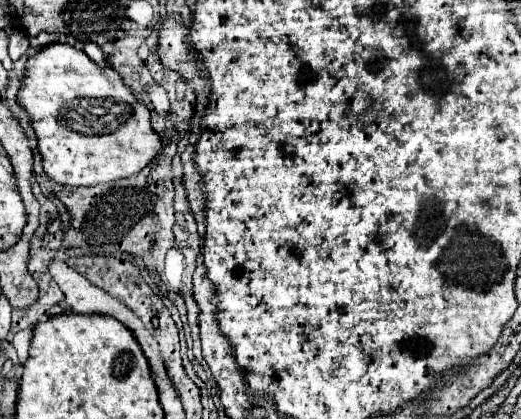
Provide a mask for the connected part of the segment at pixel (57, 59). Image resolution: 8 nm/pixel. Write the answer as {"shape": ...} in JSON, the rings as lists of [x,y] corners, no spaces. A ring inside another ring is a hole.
{"shape":[[[53,42],[27,60],[17,102],[27,112],[35,130],[37,150],[43,158],[45,174],[63,186],[95,186],[135,176],[155,158],[161,148],[159,134],[155,134],[151,128],[151,112],[121,82],[119,74],[109,66],[97,66],[83,50],[69,44]]]}

